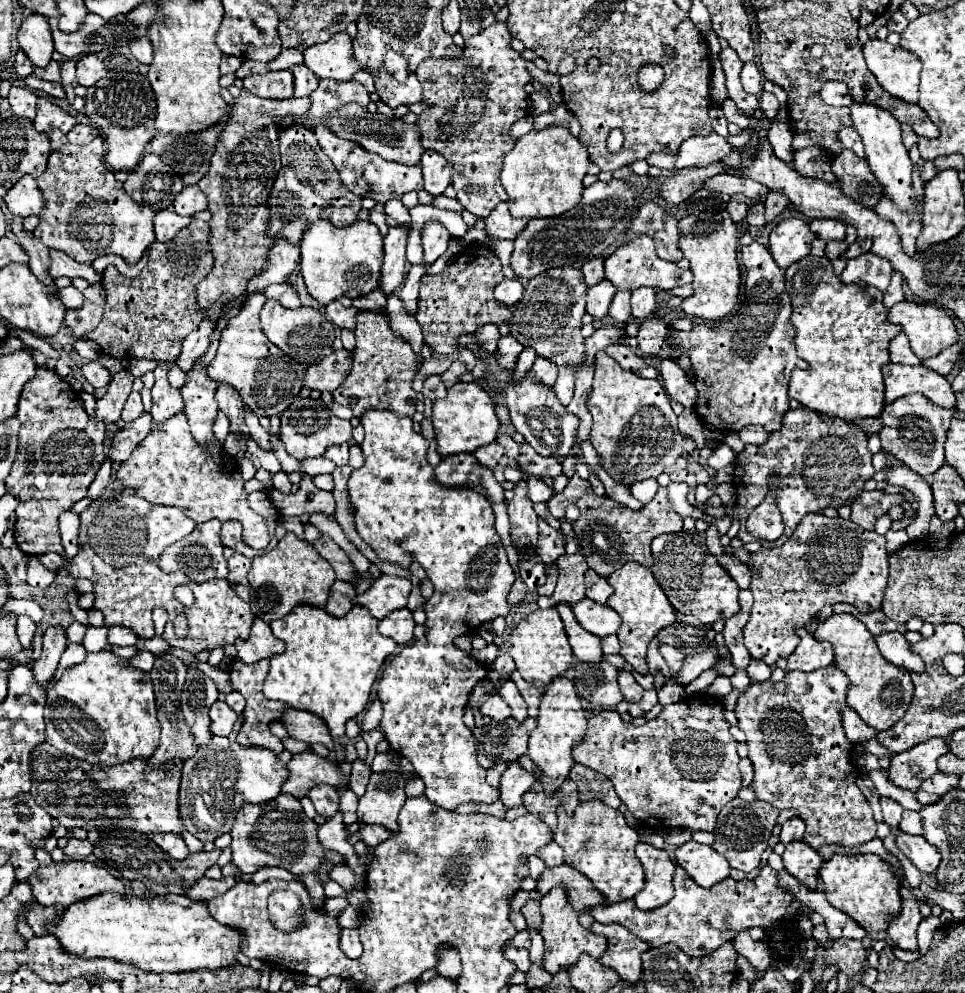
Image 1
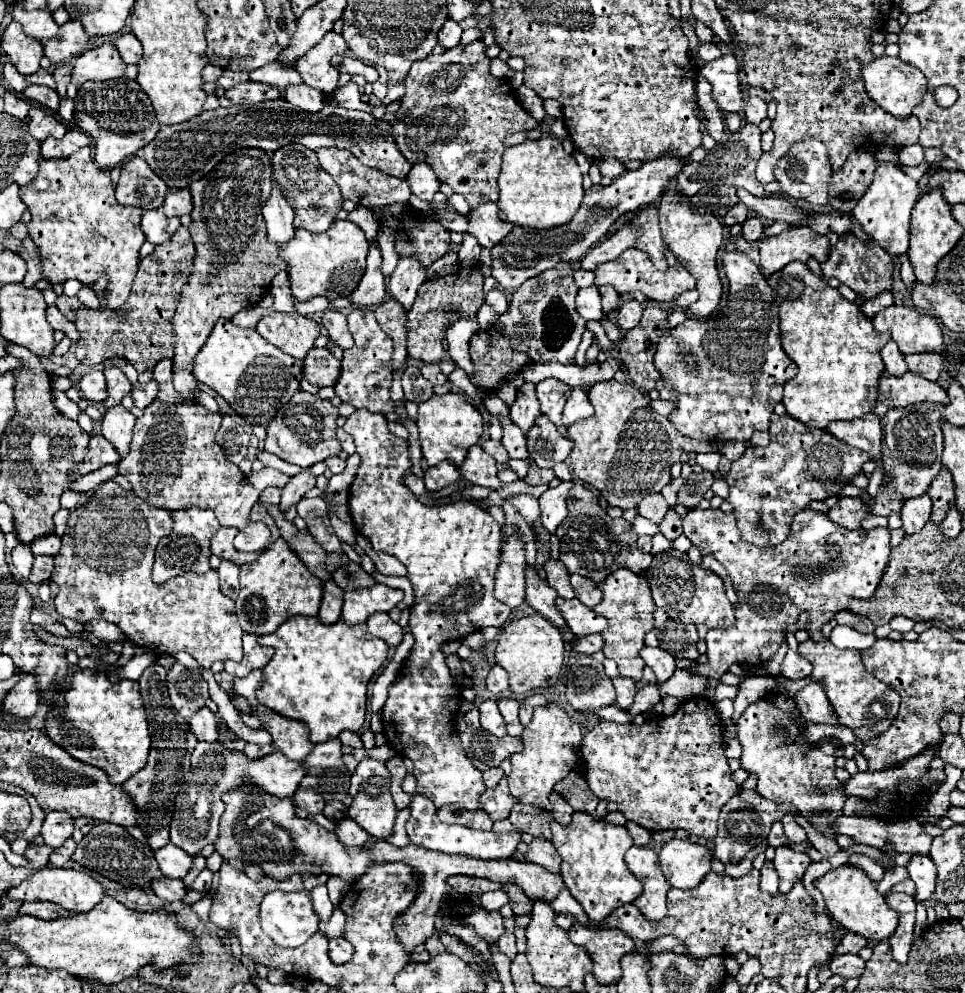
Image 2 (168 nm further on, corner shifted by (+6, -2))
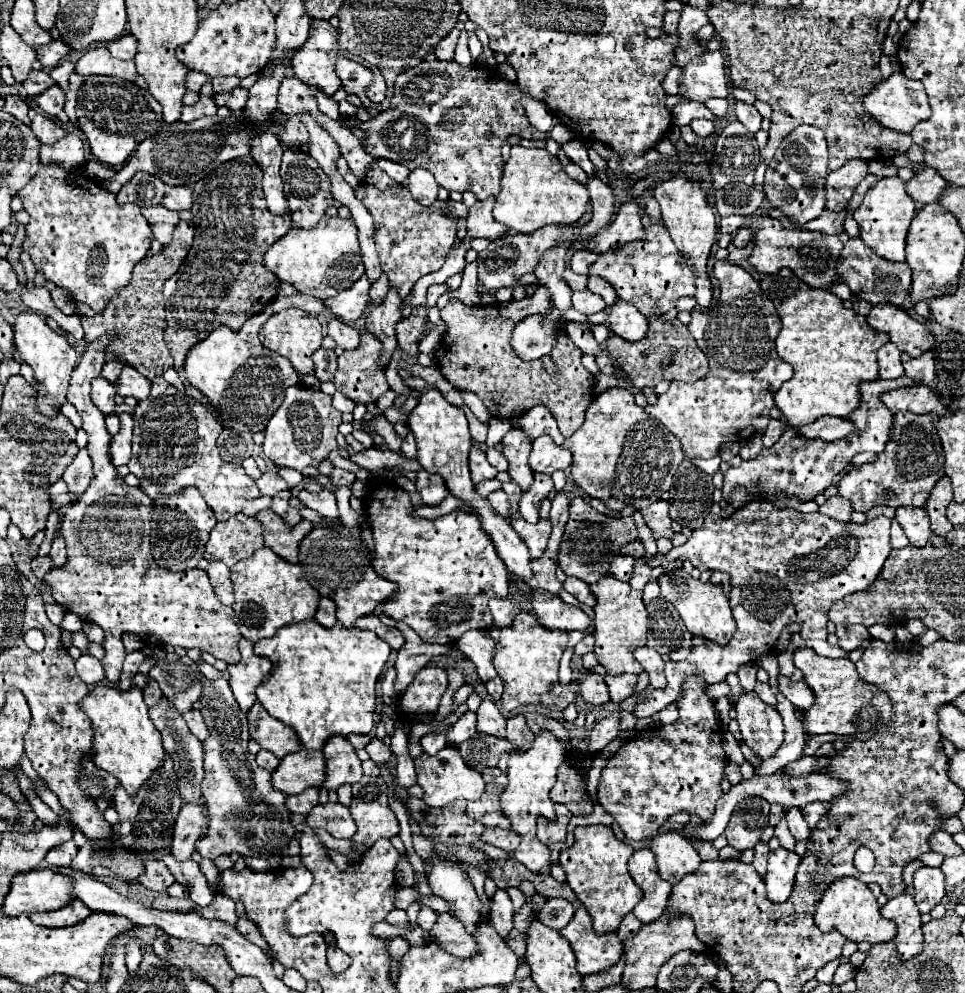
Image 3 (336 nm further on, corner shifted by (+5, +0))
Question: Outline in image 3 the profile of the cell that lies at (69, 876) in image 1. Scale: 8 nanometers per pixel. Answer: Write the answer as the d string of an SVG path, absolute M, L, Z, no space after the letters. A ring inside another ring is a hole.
M50 869L28 871L14 875L10 891L2 903L2 913L8 917L32 915L34 911L56 911L72 901L68 895L72 879Z

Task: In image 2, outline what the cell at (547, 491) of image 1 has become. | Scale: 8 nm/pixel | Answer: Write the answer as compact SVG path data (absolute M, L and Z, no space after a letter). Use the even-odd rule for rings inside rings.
M563 481L559 487L549 487L541 497L539 497L539 507L541 507L541 523L549 533L555 533L563 517L567 515L567 493L573 487L573 481Z

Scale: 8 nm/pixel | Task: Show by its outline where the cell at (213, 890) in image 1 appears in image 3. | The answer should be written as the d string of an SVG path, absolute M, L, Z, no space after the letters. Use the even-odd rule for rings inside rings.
M146 861L144 873L138 877L138 881L154 893L166 893L166 889L174 883L174 877L162 861Z

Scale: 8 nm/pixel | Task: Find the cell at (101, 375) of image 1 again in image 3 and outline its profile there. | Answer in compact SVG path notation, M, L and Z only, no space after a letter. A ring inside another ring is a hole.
M104 377L94 379L92 383L92 403L104 413L104 415L114 415L114 397L116 397L116 387L106 381Z

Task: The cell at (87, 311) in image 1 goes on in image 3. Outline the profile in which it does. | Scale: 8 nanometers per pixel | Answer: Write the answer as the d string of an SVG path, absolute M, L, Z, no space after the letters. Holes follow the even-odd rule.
M58 287L58 289L50 291L50 297L52 297L54 305L56 305L64 315L74 315L74 311L76 311L76 303L74 303L72 295L66 293L66 289L60 289L60 287Z

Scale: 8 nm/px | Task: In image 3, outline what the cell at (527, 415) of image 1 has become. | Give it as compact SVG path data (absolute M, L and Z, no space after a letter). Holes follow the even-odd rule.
M542 435L532 443L530 453L532 471L552 475L554 471L566 471L570 465L572 465L570 451L554 445L548 435Z

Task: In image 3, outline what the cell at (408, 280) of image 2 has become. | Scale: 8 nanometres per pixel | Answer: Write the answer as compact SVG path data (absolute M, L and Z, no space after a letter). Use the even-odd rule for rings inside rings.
M390 287L388 295L378 307L372 307L366 315L366 329L382 343L384 351L378 359L378 367L386 367L392 359L392 353L396 349L396 331L394 325L402 319L400 311L400 295Z

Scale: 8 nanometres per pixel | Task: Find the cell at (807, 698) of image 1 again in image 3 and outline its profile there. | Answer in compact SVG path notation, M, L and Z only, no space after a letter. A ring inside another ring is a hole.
M750 691L744 693L734 705L738 711L738 725L744 743L762 759L768 759L784 741L784 725L776 707L766 705L760 697Z

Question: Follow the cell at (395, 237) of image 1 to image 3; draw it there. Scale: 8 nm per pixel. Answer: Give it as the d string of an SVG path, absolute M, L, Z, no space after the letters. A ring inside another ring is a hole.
M360 277L350 289L338 293L336 297L330 297L324 301L326 309L330 309L336 317L344 319L346 323L360 319L360 315L366 309L368 303L368 291L370 291L370 283L366 277Z

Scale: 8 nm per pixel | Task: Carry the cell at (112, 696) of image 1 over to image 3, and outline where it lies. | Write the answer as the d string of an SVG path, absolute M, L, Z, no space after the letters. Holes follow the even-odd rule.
M96 685L82 699L80 707L92 721L94 751L90 755L96 767L112 773L128 791L128 795L136 795L150 775L162 767L166 757L160 731L148 717L148 705L144 703L142 689L132 687L128 691L120 691L116 687Z

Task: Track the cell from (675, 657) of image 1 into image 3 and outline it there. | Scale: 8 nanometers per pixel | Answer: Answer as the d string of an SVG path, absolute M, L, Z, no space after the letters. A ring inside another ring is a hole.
M638 647L634 649L636 661L642 665L642 669L650 675L650 687L664 689L666 677L664 677L664 661L656 649L650 647Z

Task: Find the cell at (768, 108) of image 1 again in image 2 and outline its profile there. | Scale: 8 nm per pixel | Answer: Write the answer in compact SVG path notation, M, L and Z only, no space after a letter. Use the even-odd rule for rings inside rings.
M749 97L745 101L745 109L743 111L745 111L745 119L747 121L759 125L767 117L767 103L763 99L759 99L759 97Z

